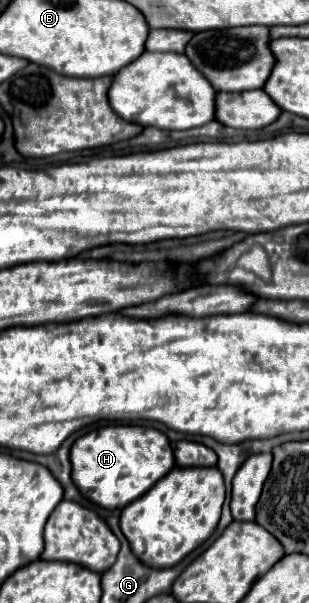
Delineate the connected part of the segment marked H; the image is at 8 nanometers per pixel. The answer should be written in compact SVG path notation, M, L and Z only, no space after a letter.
M102 426L80 436L72 450L72 480L94 504L116 510L148 492L162 476L174 468L174 454L168 438L156 428L144 426Z

